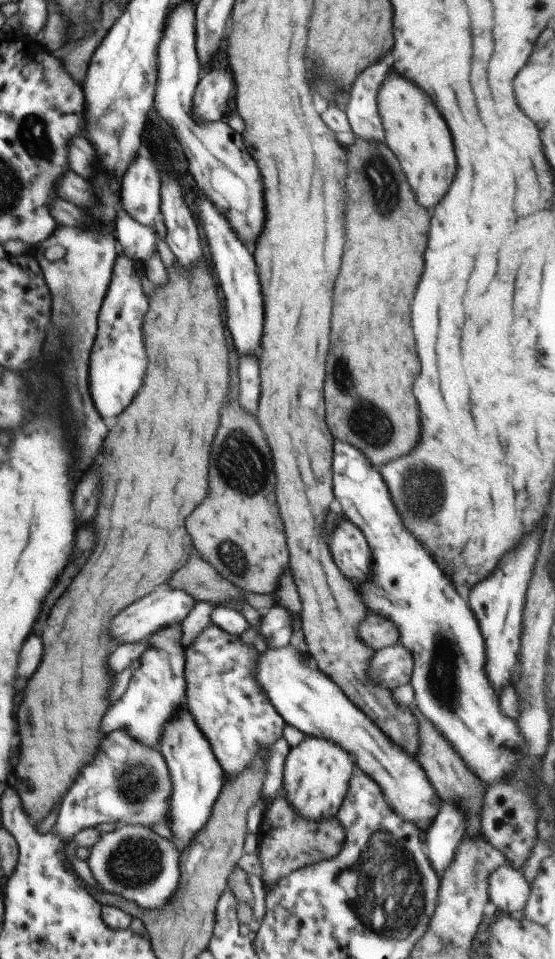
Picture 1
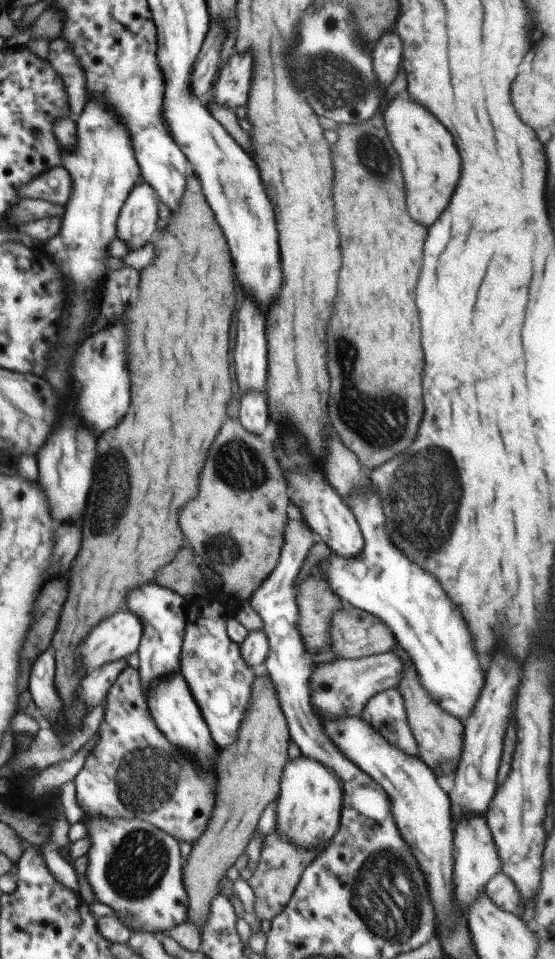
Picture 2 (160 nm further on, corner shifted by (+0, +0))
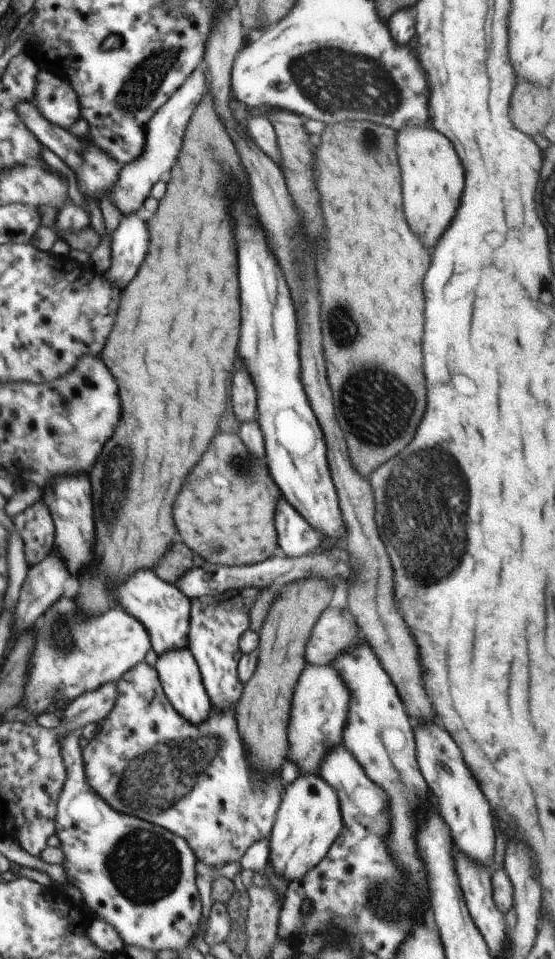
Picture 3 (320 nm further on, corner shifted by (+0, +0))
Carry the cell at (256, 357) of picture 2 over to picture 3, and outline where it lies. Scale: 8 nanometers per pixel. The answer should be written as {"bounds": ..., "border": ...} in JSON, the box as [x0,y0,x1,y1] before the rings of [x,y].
{"bounds":[230,370,256,422],"border":[[[244,370],[236,372],[230,388],[230,398],[232,410],[240,422],[256,420],[256,388]]]}

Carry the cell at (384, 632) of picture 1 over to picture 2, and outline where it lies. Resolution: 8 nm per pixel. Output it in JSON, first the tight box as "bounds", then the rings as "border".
{"bounds":[330,604,394,658],"border":[[[344,604],[330,618],[330,646],[338,658],[362,658],[388,652],[394,644],[384,622]]]}

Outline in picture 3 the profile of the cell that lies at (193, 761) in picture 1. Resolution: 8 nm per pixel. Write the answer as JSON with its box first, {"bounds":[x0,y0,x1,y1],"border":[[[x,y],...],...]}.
{"bounds":[155,646,213,725],"border":[[[188,646],[163,652],[158,657],[155,667],[162,683],[164,695],[167,696],[168,703],[179,712],[179,715],[197,725],[209,717],[213,706],[199,672],[197,660]]]}

